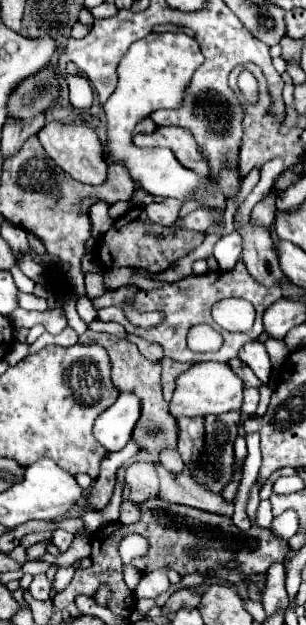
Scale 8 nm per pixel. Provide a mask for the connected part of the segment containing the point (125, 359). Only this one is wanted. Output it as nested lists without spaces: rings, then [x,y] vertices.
[[[86,332],[78,338],[80,344],[88,346],[88,344],[100,344],[102,348],[106,348],[110,362],[112,362],[112,382],[116,386],[116,390],[120,394],[124,392],[132,392],[140,398],[140,420],[134,426],[132,438],[136,440],[136,444],[140,446],[140,450],[158,456],[160,452],[164,452],[166,448],[176,448],[178,444],[178,420],[176,416],[170,414],[170,404],[162,398],[162,386],[158,382],[160,376],[160,362],[150,362],[144,360],[144,356],[140,356],[140,350],[136,344],[122,340],[118,336],[112,334],[96,334],[96,332]]]

